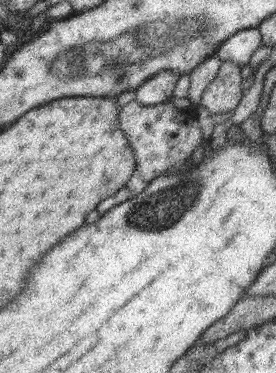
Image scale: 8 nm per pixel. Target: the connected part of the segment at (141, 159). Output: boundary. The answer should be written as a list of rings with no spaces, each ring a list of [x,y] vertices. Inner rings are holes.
[[[133,99],[119,109],[119,124],[133,149],[134,169],[125,186],[111,196],[113,202],[103,200],[97,206],[99,214],[105,214],[121,202],[137,196],[154,178],[178,172],[188,164],[187,158],[194,158],[206,146],[195,113],[190,109],[178,109],[169,100],[144,105]]]

